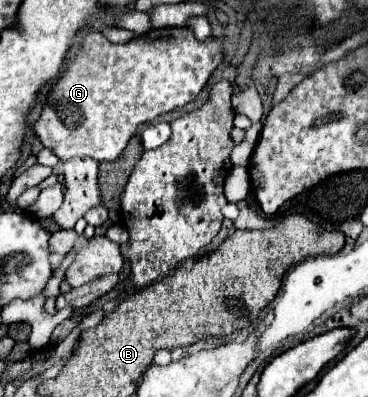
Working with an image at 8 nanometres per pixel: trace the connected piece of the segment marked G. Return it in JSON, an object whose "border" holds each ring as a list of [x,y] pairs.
{"border":[[[180,27],[180,37],[144,35],[128,43],[110,43],[94,31],[86,35],[82,51],[50,91],[34,131],[60,161],[74,157],[116,161],[138,125],[194,101],[220,61],[222,43],[198,41],[188,27]]]}

